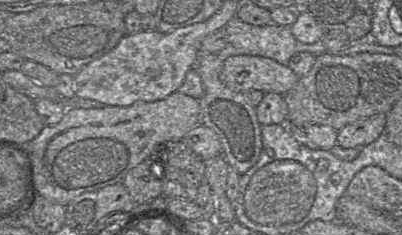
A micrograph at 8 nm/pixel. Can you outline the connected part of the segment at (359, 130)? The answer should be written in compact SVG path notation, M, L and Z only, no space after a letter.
M380 113L359 120L337 131L336 145L342 148L366 146L385 131L386 113Z

